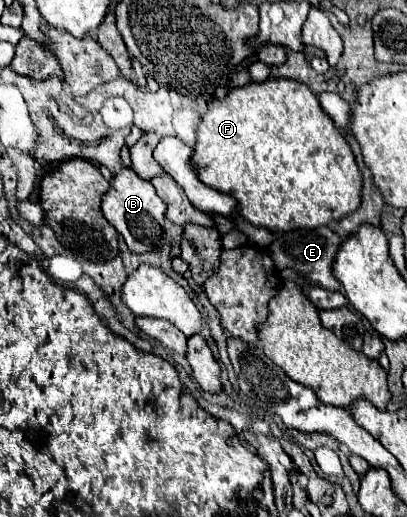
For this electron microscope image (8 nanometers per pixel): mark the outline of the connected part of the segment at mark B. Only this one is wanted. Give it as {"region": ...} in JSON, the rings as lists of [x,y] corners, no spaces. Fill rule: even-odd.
{"region":[[[120,168],[110,182],[110,190],[102,198],[102,212],[106,220],[122,234],[132,252],[158,250],[164,236],[164,212],[166,204],[158,198],[154,186],[142,180],[132,168]]]}

